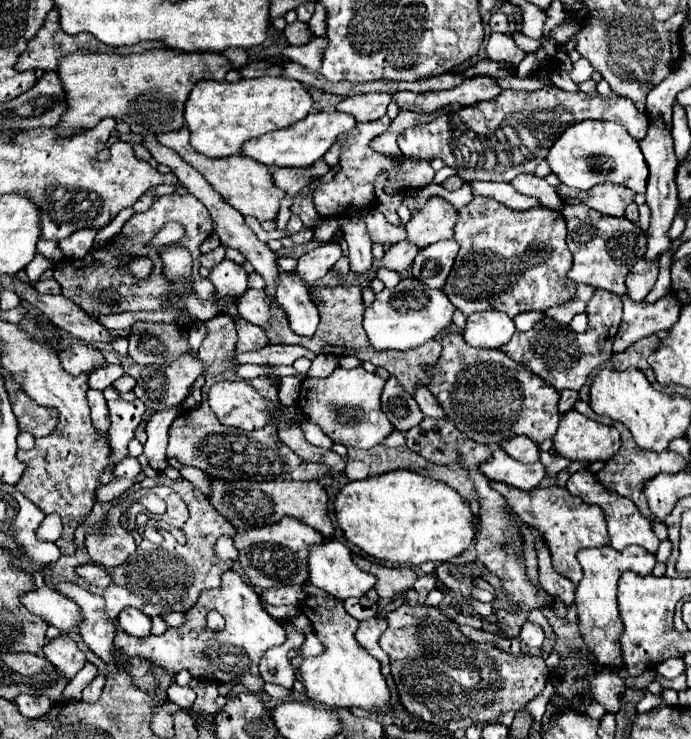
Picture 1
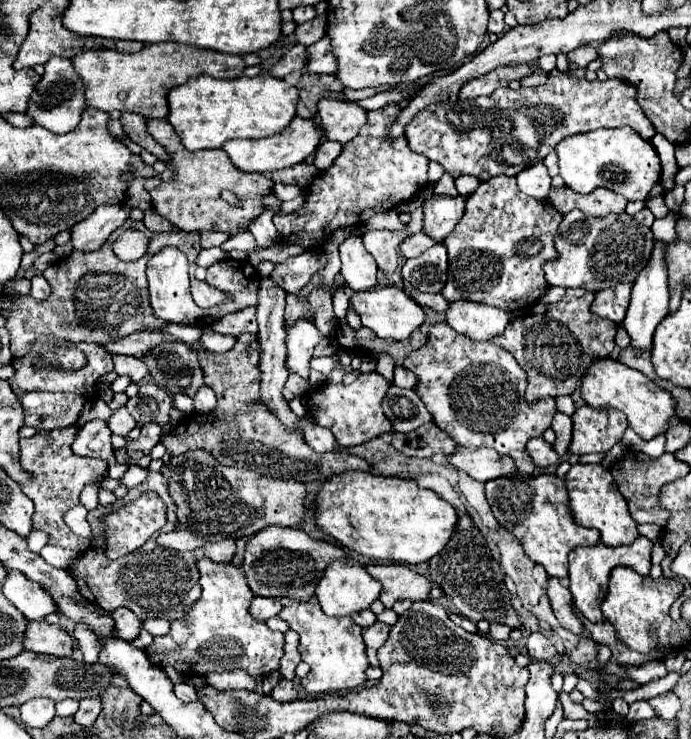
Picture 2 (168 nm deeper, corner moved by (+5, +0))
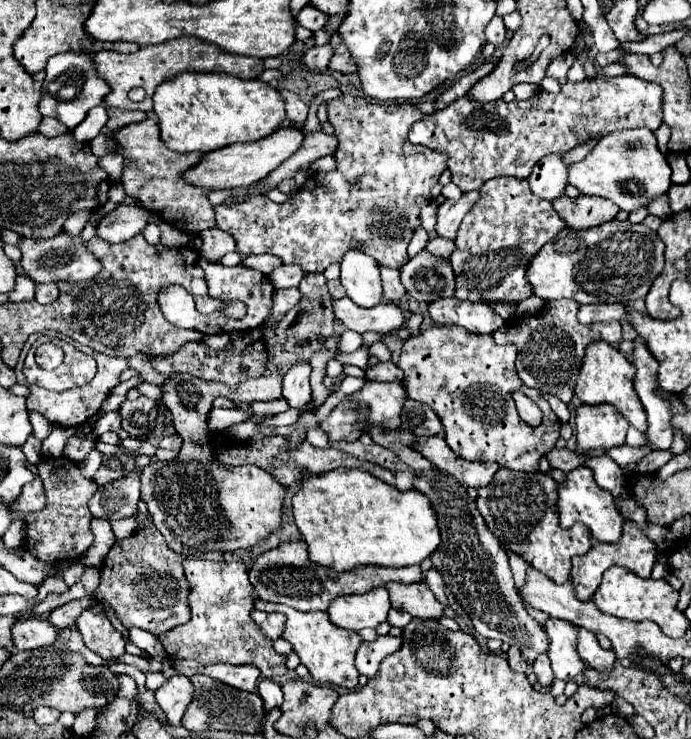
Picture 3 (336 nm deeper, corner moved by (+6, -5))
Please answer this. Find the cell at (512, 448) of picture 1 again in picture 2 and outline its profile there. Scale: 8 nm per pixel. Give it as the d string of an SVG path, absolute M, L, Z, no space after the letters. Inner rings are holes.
M531 439L527 443L527 453L531 453L531 461L535 461L537 467L547 467L547 465L553 465L559 461L555 449L543 439Z

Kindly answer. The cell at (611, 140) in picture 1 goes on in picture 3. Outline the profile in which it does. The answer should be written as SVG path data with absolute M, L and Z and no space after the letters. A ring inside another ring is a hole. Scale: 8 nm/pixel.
M646 128L616 130L614 134L606 134L582 162L570 164L568 174L570 184L582 194L606 198L626 212L648 206L652 200L666 194L672 184L666 154L658 150L654 132Z

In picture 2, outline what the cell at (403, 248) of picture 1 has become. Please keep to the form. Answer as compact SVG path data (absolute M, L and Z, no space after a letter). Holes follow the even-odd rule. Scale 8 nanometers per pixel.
M415 233L415 235L407 237L407 239L401 243L399 251L401 251L401 257L403 257L403 259L411 259L411 257L421 255L423 251L427 251L427 249L433 247L433 245L435 245L435 241L433 241L431 237L427 237L425 233Z

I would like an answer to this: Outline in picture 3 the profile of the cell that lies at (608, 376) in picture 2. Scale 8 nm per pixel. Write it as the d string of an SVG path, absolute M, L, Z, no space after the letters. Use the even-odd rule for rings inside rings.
M598 340L586 348L584 362L582 362L582 368L576 380L576 396L580 398L582 404L600 404L600 402L612 404L626 416L626 420L634 428L638 428L640 432L646 432L648 428L644 406L634 390L634 364L608 342Z

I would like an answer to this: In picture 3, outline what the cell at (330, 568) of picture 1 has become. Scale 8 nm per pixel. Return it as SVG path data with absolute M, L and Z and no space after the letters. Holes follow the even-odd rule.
M374 588L362 596L334 598L328 614L336 626L358 632L362 628L376 628L378 624L386 622L390 608L388 590Z

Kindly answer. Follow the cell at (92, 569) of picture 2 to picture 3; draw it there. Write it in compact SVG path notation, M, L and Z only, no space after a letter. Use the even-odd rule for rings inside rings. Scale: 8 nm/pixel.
M148 516L146 528L134 532L124 540L116 541L102 566L102 582L96 590L96 598L114 608L126 628L142 628L154 636L168 632L170 628L190 620L188 594L190 586L182 570L184 556L172 552L162 534Z

